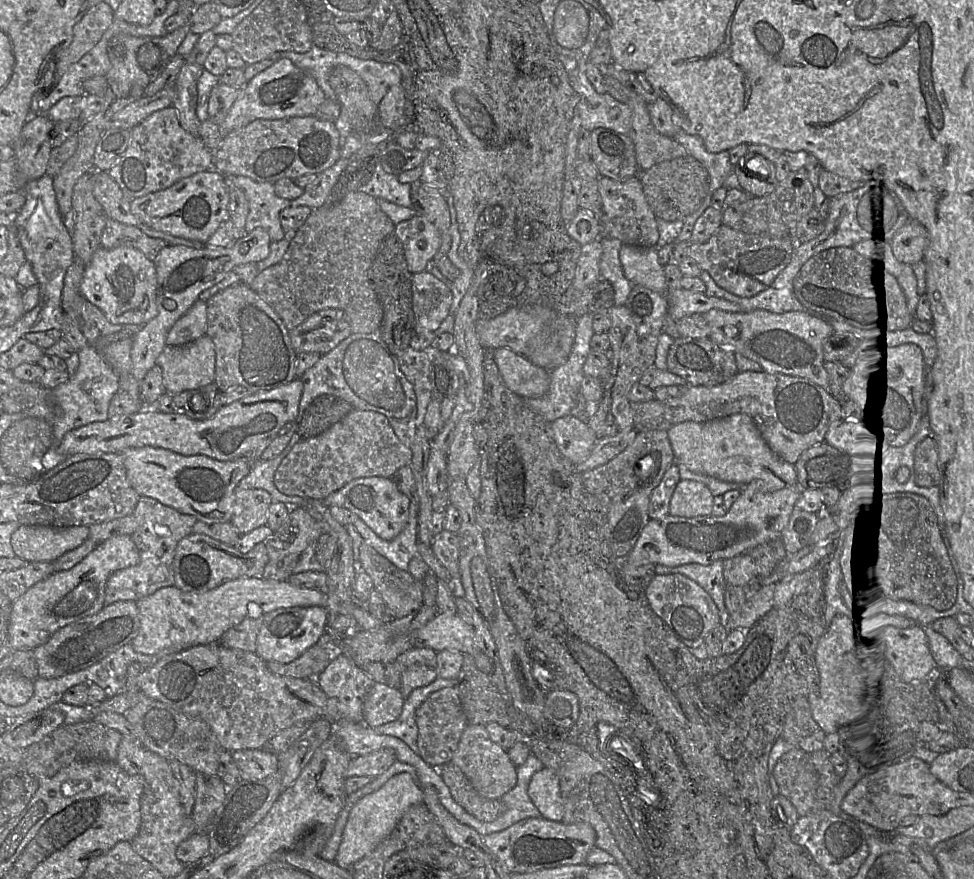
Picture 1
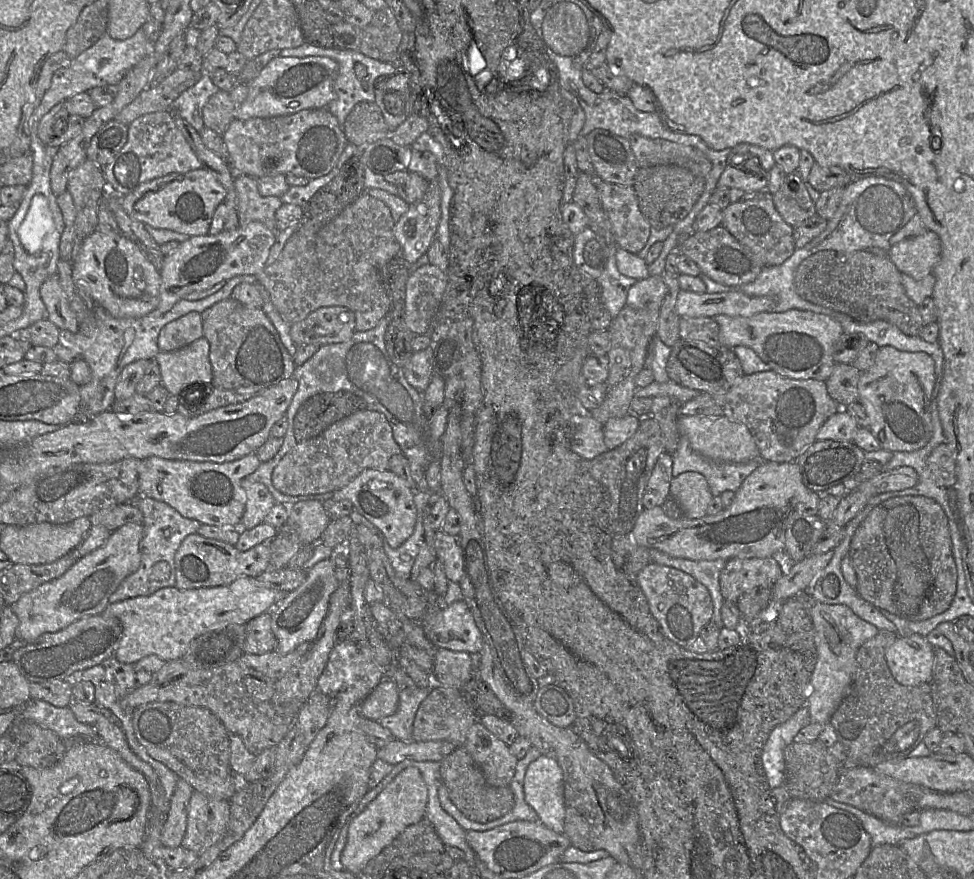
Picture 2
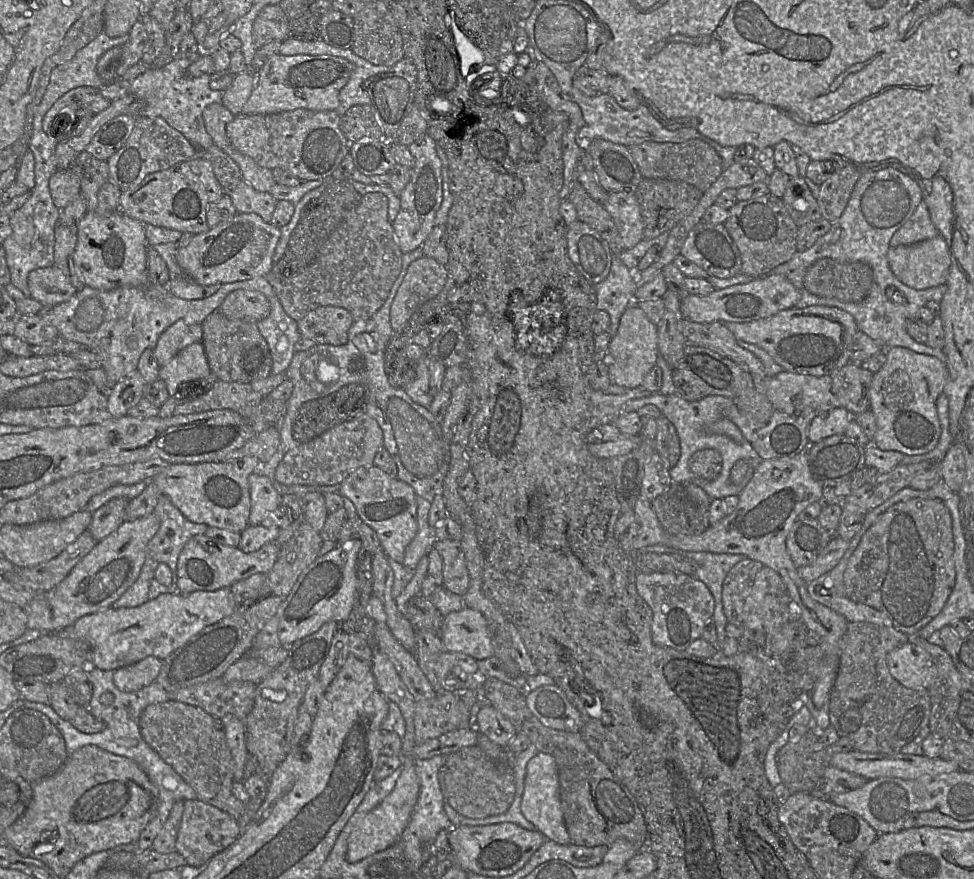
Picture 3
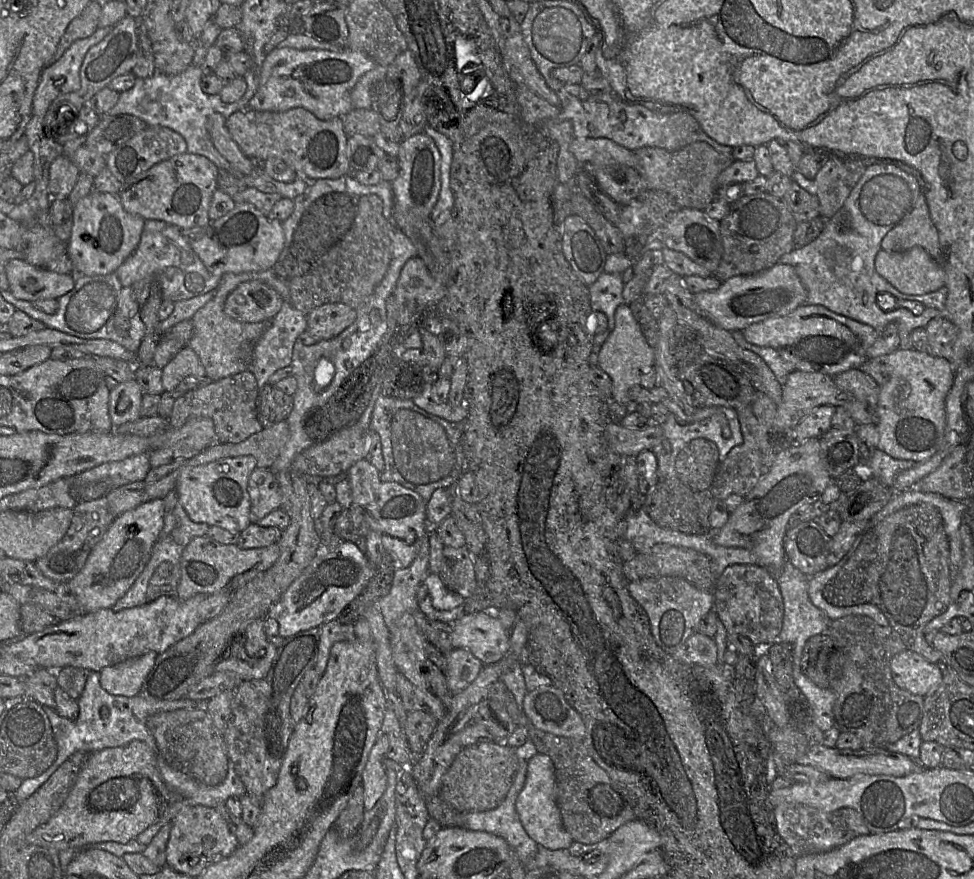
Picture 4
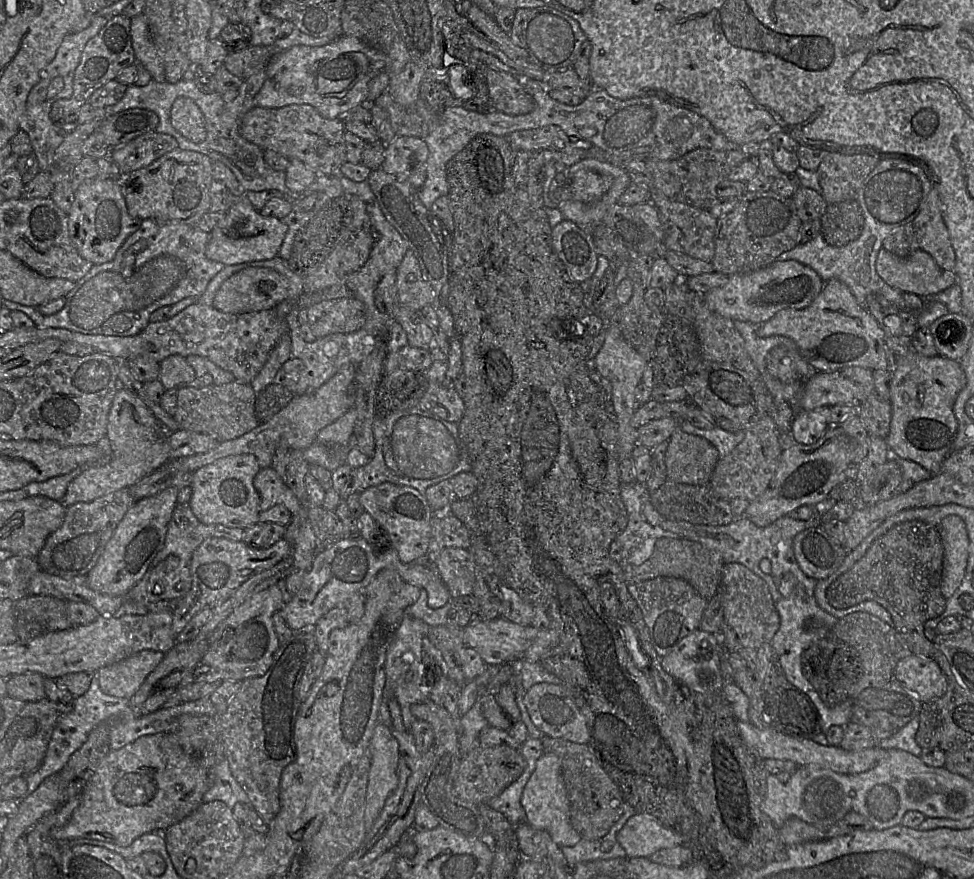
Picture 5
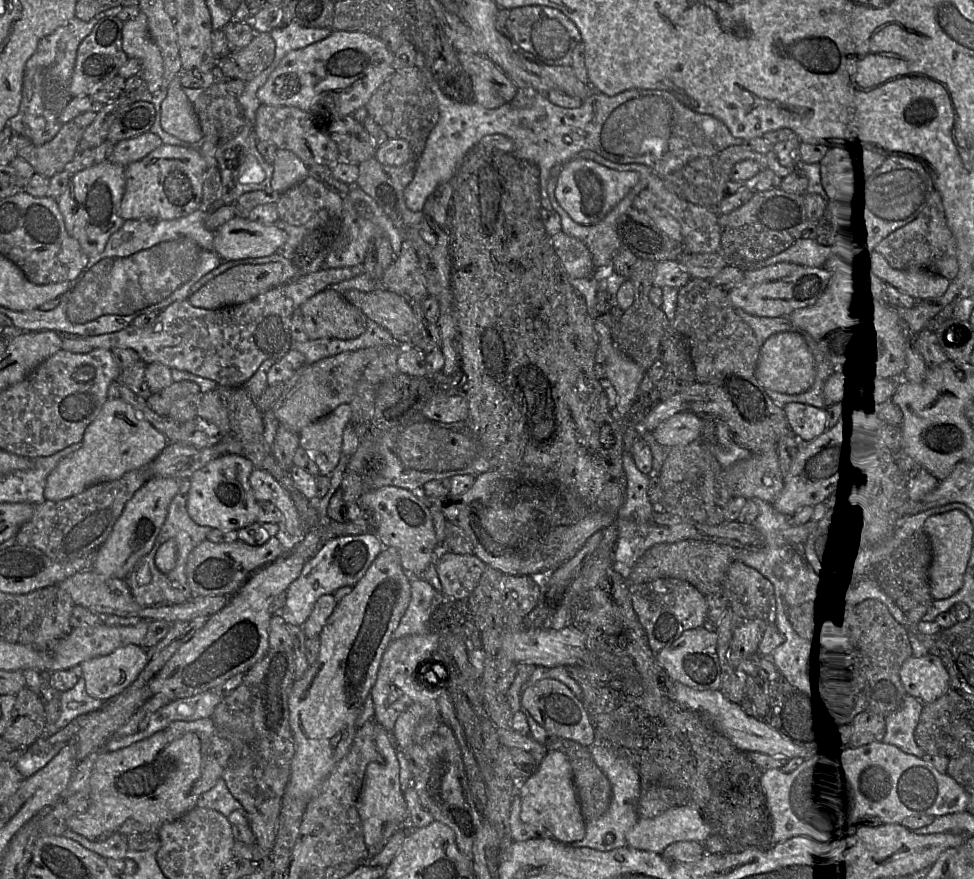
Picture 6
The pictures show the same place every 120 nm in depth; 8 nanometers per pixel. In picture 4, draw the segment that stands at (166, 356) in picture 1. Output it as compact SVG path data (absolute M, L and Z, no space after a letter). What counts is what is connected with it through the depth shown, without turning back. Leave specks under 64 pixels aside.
M185 346L162 368L163 389L164 391L176 390L187 377L203 378L205 376L205 368L199 357L190 347Z

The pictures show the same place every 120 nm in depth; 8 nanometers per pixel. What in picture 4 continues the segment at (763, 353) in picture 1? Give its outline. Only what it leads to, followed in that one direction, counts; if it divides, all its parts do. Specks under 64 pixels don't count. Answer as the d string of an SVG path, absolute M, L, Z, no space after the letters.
M803 304L787 315L753 323L742 333L751 344L775 349L798 371L823 373L832 377L850 369L859 369L867 360L866 351L879 335L871 326L818 304Z

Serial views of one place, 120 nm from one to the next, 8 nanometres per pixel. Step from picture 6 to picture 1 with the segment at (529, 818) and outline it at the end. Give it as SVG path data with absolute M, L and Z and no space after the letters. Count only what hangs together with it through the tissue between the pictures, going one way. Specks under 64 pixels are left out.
M544 767L536 772L530 780L528 795L541 817L555 822L562 821L564 806L560 780L554 769Z

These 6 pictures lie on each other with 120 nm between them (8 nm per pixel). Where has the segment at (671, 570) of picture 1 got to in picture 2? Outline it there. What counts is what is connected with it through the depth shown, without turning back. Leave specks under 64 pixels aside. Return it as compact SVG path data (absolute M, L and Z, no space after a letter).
M654 548L649 549L649 559L651 563L666 565L681 570L704 585L708 589L714 605L712 621L719 628L724 627L722 624L721 609L725 600L721 594L720 575L726 565L726 560L699 561L678 558Z

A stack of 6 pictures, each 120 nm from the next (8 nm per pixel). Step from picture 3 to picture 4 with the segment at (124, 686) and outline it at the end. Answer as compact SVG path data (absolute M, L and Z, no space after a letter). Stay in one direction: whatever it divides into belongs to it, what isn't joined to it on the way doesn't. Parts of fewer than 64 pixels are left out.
M147 652L141 656L103 668L100 685L111 695L133 697L139 695L148 673L154 666L158 653Z

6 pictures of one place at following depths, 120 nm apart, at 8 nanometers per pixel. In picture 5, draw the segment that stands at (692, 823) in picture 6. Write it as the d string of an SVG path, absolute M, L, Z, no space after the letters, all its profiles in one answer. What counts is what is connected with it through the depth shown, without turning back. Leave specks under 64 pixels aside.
M648 813L631 816L617 833L617 841L628 858L649 858L658 850L683 845L679 832Z

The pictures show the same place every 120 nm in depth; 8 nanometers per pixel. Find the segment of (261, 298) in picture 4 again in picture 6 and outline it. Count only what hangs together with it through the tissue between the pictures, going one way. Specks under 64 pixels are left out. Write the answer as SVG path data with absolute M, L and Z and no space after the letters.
M279 262L237 265L209 281L197 292L189 295L187 301L194 307L204 309L218 309L225 306L242 304L280 285L282 271L283 266Z

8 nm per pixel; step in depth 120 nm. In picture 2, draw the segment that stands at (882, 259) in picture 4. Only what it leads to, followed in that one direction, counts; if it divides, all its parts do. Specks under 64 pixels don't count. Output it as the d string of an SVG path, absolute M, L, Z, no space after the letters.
M932 231L904 239L891 245L888 257L900 273L907 274L915 280L921 280L929 274L938 263L941 255L941 241Z

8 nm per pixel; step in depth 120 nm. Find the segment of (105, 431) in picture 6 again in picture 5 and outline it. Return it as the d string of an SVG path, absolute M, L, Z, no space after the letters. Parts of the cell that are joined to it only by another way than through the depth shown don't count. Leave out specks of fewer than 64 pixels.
M117 389L112 395L105 435L110 441L111 461L103 466L92 467L75 477L67 484L65 493L58 502L64 507L89 502L117 490L128 489L159 469L170 460L167 441L169 434L165 429L140 398Z

